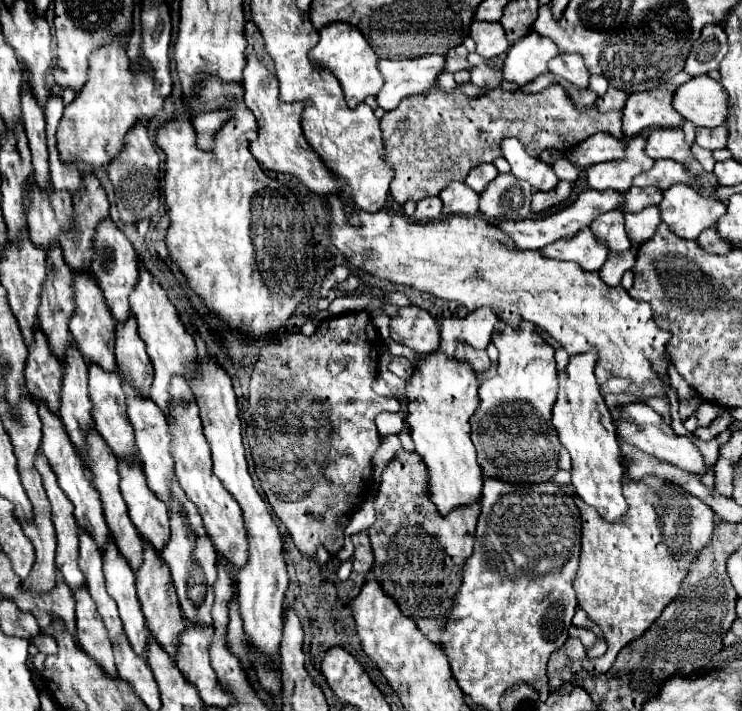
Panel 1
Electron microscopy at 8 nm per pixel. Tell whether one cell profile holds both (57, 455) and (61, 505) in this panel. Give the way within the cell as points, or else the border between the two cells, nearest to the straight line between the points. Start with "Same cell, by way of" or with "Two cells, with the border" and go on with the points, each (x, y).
Two cells, with the border (41, 452), (44, 453), (45, 458), (48, 458), (50, 467), (54, 470), (62, 491), (66, 493), (68, 499), (74, 504), (74, 517), (78, 525)

